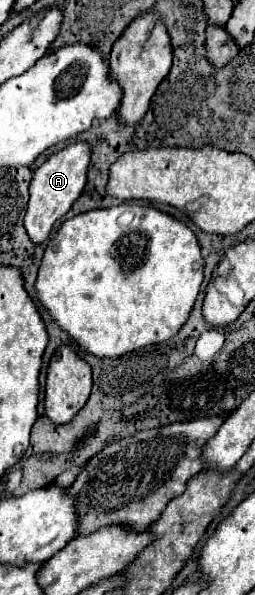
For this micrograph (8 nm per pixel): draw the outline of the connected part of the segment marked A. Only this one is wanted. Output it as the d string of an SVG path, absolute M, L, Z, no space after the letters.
M76 142L52 154L40 168L34 170L34 178L30 182L30 202L24 218L26 232L30 234L34 244L40 244L48 238L54 222L62 218L70 210L74 200L80 196L86 184L88 162L90 162L90 146L86 142Z

